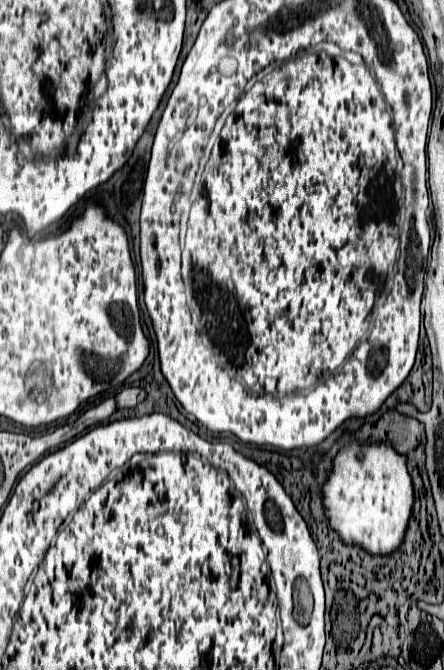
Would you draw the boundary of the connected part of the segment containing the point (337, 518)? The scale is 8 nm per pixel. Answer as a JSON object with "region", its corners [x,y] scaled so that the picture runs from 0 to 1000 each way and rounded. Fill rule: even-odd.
{"region":[[[795,655],[791,661],[773,664],[750,685],[750,697],[736,718],[723,727],[723,742],[741,787],[764,799],[777,813],[804,813],[831,828],[881,828],[908,813],[930,763],[935,733],[930,715],[917,703],[917,682],[894,676],[876,658],[809,661]]]}

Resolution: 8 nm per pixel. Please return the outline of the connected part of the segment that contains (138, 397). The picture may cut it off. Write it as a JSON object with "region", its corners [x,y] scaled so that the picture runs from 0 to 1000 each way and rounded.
{"region":[[[286,578],[286,581],[277,581],[277,584],[264,590],[264,604],[268,604],[268,610],[304,607],[309,601],[327,599],[327,593],[331,593],[331,587],[327,587],[322,581],[313,581],[313,578]]]}

